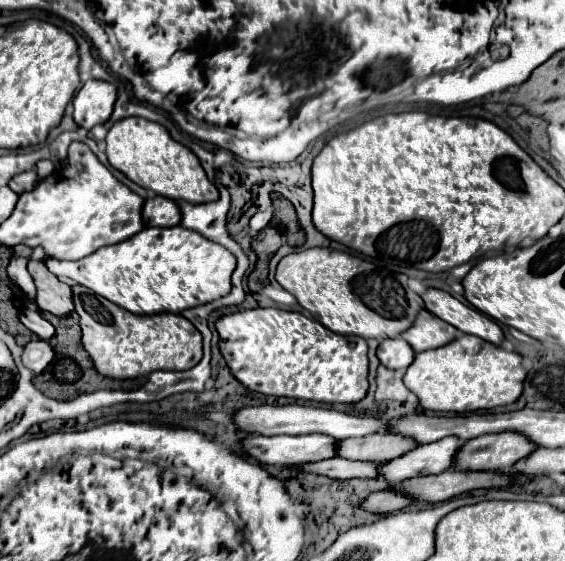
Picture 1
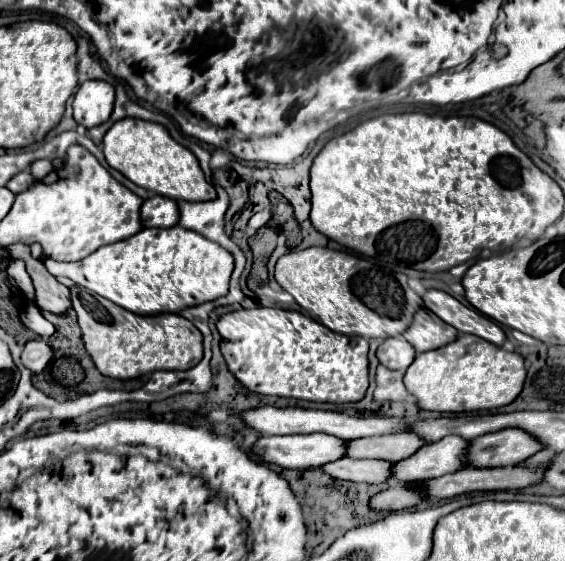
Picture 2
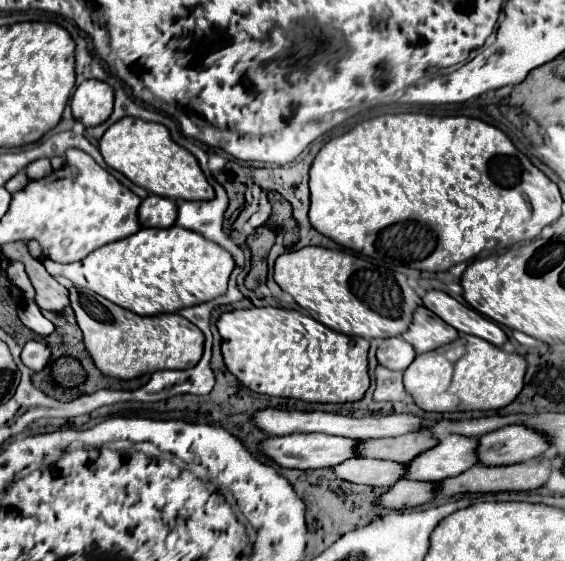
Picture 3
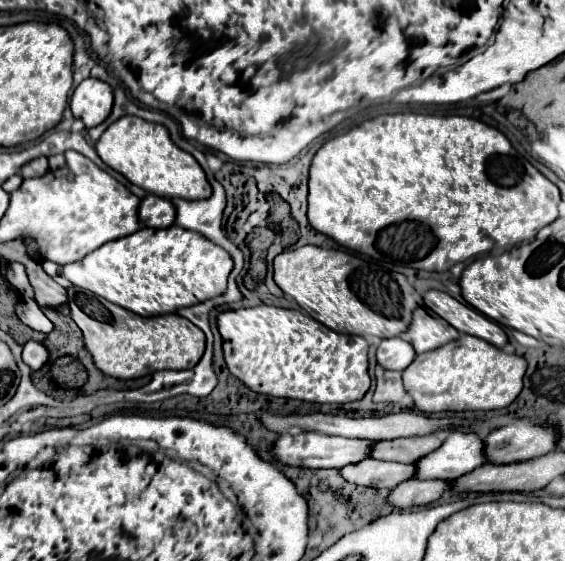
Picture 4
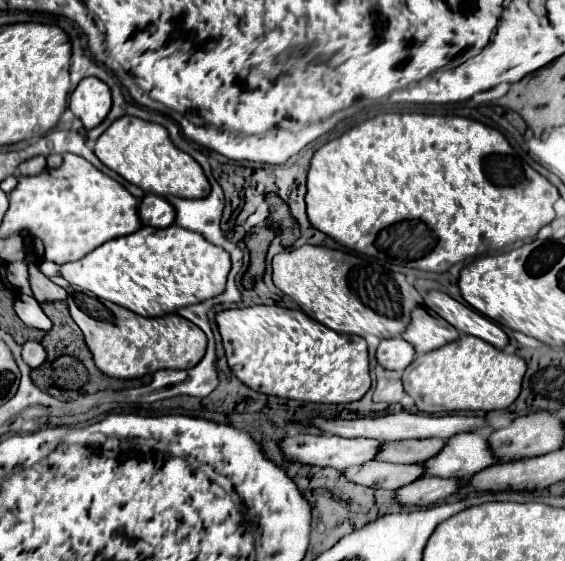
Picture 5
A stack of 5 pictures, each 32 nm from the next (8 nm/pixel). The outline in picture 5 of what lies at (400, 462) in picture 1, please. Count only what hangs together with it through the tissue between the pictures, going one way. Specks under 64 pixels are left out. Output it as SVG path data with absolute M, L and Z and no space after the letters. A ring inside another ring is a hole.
M462 432L448 438L436 456L422 462L422 468L426 478L466 478L496 462L486 436L480 432Z

